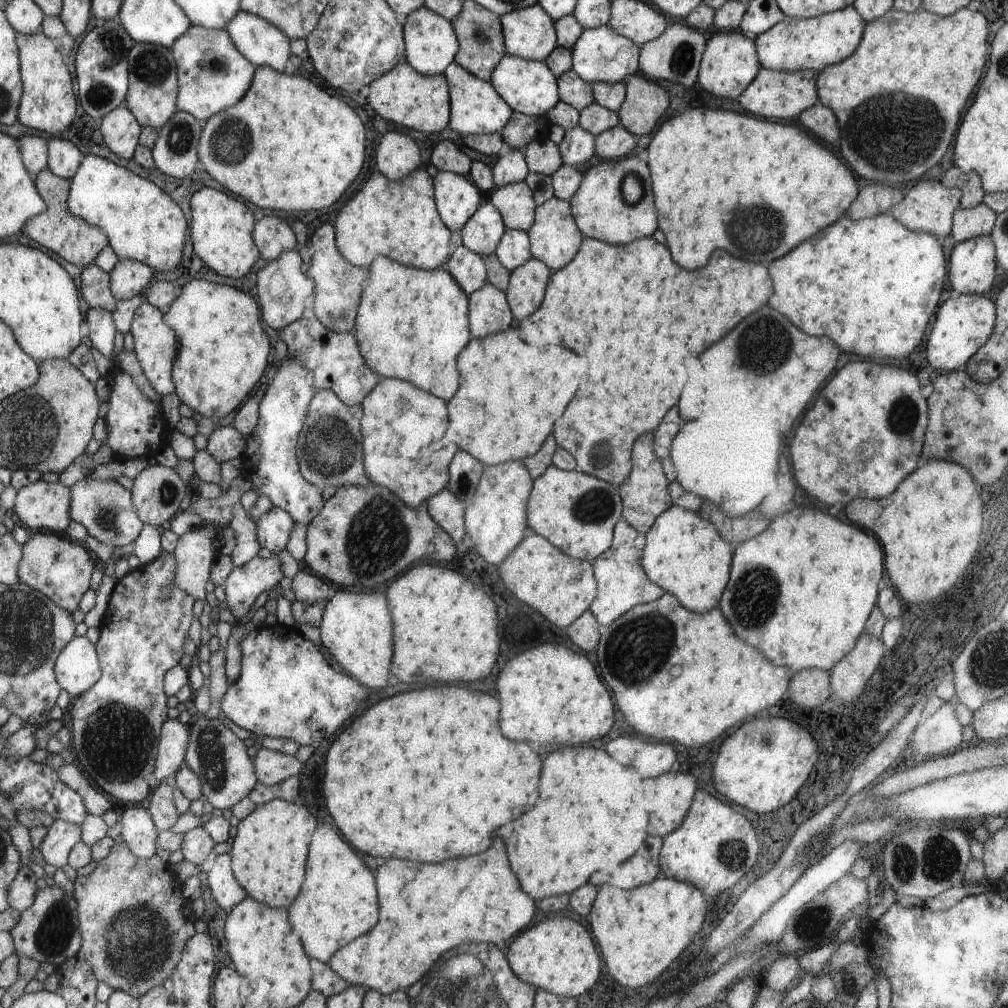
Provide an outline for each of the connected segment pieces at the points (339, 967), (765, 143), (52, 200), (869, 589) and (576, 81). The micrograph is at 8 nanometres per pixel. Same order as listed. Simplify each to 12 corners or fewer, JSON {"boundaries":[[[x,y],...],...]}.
{"boundaries":[[[504,842],[376,868],[380,924],[327,963],[404,991],[530,926]],[[690,108],[648,144],[684,268],[772,262],[854,174],[798,126]],[[50,169],[36,188],[47,210],[23,232],[85,267],[110,243],[98,225],[67,207],[71,181]],[[798,506],[736,547],[718,607],[777,665],[829,671],[880,544]],[[572,69],[558,77],[560,101],[579,111],[594,88]]]}

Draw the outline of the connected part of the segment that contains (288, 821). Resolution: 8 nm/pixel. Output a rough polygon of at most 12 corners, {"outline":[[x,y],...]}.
{"outline":[[274,799],[233,828],[231,867],[251,899],[288,908],[314,816]]}

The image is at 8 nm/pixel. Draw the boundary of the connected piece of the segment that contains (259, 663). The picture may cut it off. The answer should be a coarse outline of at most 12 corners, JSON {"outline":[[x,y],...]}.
{"outline":[[282,623],[240,641],[221,712],[316,744],[366,690]]}

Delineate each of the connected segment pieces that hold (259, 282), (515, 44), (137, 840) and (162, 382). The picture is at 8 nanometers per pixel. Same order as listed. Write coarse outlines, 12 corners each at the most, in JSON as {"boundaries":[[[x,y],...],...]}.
{"boundaries":[[[292,249],[256,270],[264,324],[301,317],[315,282]],[[539,2],[502,20],[509,55],[543,61],[558,46]],[[142,806],[122,814],[122,838],[136,856],[157,850],[157,828]],[[143,301],[130,332],[152,388],[174,392],[177,336],[156,305]]]}

